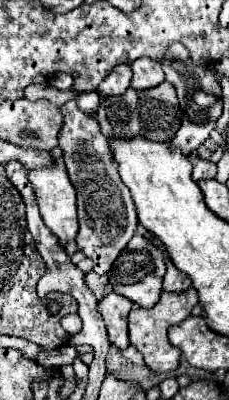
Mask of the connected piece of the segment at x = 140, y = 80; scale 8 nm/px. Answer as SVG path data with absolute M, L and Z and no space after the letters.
M141 58L141 60L131 62L131 70L133 70L131 88L137 88L137 90L153 88L165 80L161 64L153 62L151 58Z

